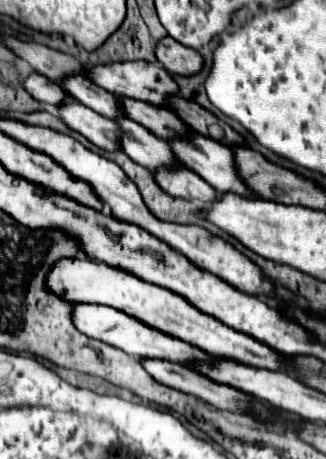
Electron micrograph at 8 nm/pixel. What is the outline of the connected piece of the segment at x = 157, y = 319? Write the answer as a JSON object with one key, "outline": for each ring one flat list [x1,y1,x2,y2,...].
{"outline":[[62,259,54,263,54,267,50,267,50,275,46,275,46,287,50,287,54,295,70,299,70,303,98,303,124,311,126,315,140,319,150,327,156,327,194,347,202,347,202,351,210,351,210,355,214,357,226,357,272,371,284,371,284,367,288,367,286,359,264,343,258,343,256,339,250,339,250,335,242,335,240,331,234,331,230,327,224,327,224,323,218,323,218,319,204,315,180,295,128,275,122,269,108,267,106,263,96,263,92,259]]}

